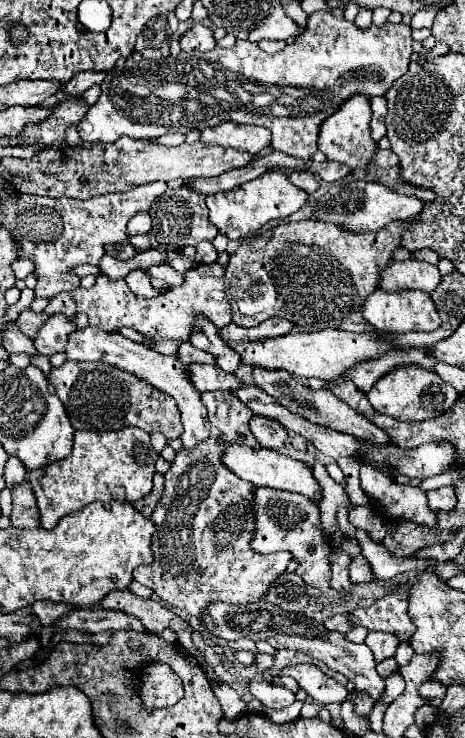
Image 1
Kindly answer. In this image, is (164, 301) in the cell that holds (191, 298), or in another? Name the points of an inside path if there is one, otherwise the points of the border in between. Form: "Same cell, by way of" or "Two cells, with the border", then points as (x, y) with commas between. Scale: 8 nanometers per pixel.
Same cell, by way of (177, 297)

